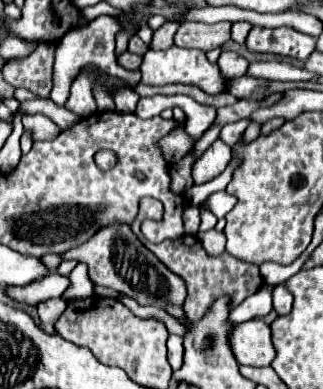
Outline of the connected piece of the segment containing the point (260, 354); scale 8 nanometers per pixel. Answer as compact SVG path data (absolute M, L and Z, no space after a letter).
M249 320L237 324L231 332L231 346L239 364L245 366L269 366L277 356L269 324L263 320Z

